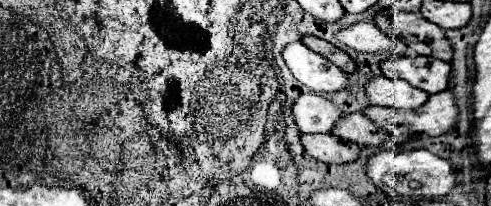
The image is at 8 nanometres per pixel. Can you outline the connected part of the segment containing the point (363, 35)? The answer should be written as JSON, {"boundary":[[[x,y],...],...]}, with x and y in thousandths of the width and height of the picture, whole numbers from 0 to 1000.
{"boundary":[[[731,107],[727,126],[703,136],[686,155],[686,184],[727,243],[727,252],[747,252],[747,262],[768,262],[768,252],[800,252],[800,262],[821,262],[821,214],[809,204],[804,184],[780,165],[764,117],[756,107]]]}

